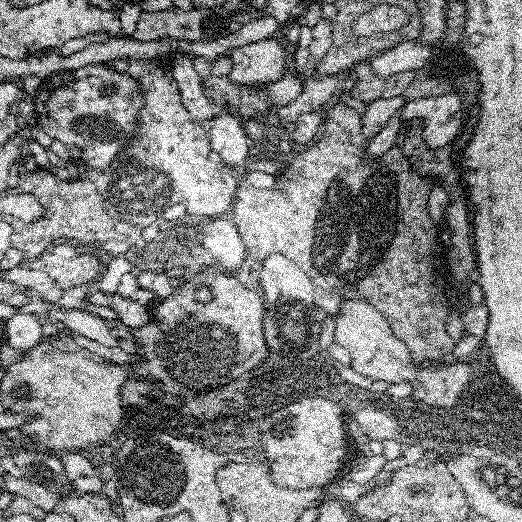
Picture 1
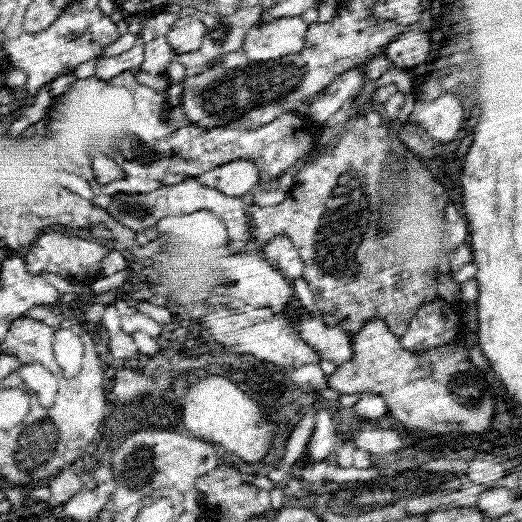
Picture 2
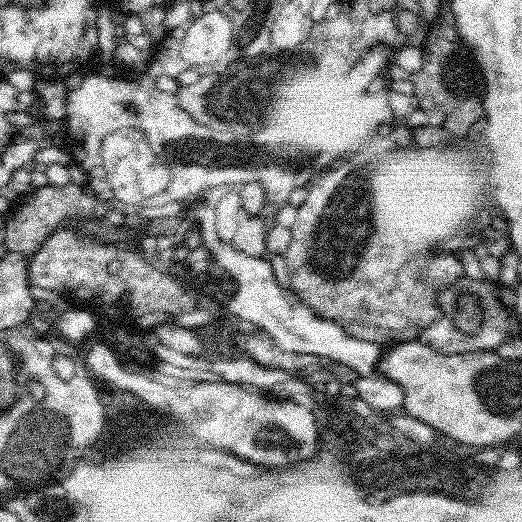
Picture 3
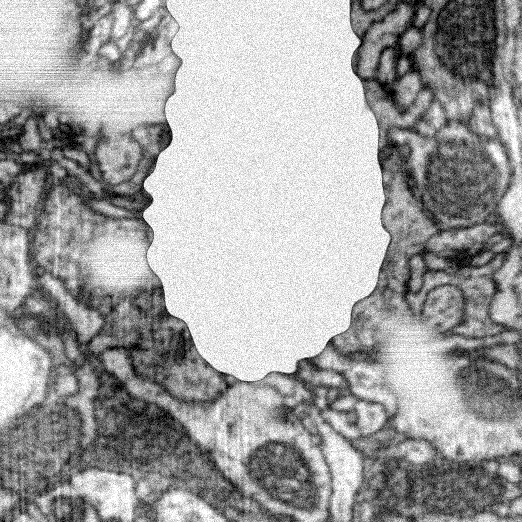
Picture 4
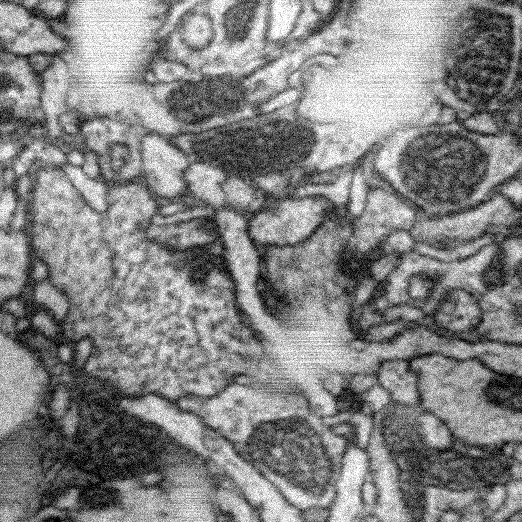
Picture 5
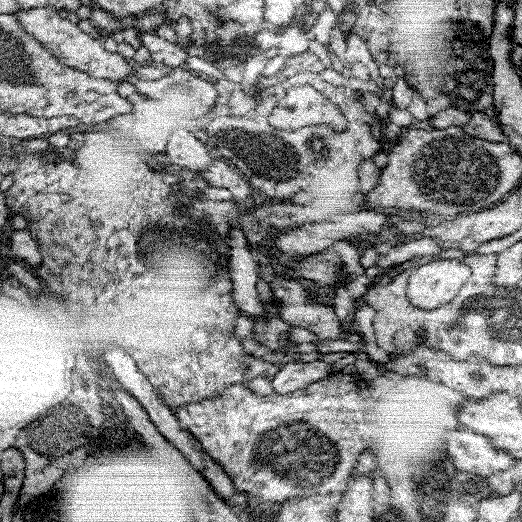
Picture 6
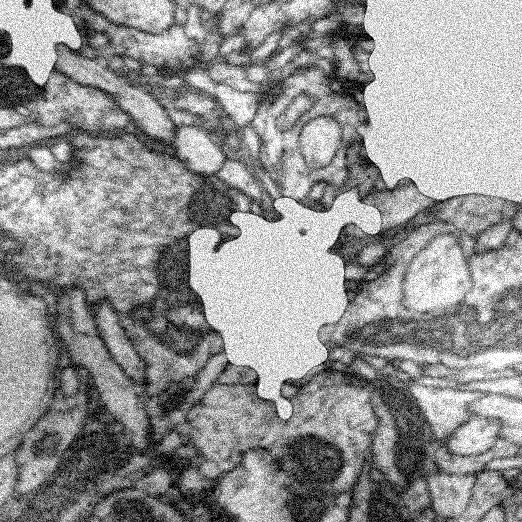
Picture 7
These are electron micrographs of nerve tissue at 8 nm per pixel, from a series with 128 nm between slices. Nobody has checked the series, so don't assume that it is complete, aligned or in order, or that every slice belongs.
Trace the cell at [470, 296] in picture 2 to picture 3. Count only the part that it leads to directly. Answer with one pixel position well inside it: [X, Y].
[508, 268]

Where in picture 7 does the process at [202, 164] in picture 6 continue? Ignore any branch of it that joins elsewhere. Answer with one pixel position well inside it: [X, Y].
[196, 149]

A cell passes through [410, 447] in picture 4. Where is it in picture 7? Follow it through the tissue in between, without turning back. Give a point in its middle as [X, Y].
[475, 437]

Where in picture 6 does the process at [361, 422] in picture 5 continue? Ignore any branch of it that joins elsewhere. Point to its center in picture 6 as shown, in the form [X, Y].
[368, 462]

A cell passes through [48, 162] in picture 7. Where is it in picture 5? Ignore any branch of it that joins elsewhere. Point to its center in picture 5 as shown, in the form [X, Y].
[7, 152]

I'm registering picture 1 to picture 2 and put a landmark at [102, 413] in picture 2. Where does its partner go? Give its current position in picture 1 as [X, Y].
[116, 414]

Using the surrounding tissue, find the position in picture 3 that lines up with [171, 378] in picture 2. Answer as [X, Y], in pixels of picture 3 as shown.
[177, 392]

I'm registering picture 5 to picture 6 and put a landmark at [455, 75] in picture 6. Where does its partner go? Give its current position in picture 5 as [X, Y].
[474, 71]

